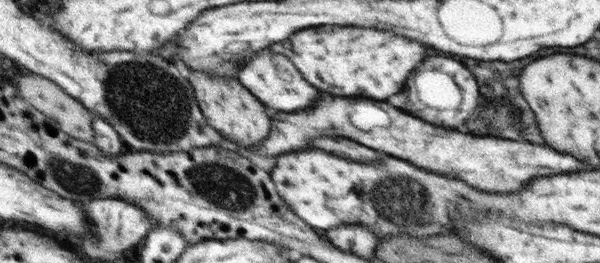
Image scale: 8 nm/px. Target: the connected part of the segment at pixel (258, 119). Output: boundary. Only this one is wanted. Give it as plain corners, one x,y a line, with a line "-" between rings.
187,66
184,67
184,70
194,87
198,103
201,104
206,119
224,136
232,138
236,144
246,149
256,146
260,140
270,136
273,126
273,121
270,119
272,117
271,110
239,78
214,76
214,74
208,74
206,70
194,70

